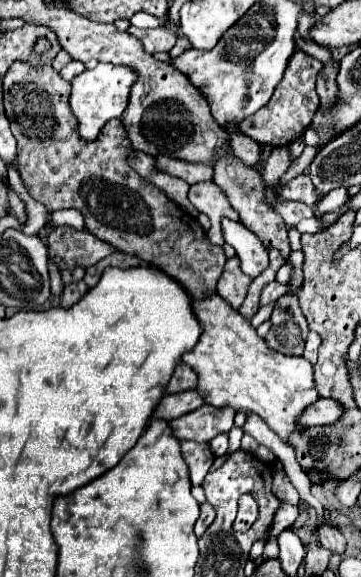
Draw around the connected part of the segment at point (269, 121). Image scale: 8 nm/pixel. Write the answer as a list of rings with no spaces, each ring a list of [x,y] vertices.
[[[297,50],[289,58],[285,76],[279,82],[279,86],[275,88],[267,106],[263,106],[259,112],[255,112],[251,118],[247,118],[247,122],[243,122],[243,126],[241,126],[243,134],[255,142],[265,142],[265,144],[273,144],[273,146],[287,146],[287,144],[295,142],[297,138],[301,138],[303,132],[309,128],[311,118],[319,110],[319,94],[315,90],[315,80],[319,76],[321,68],[323,68],[323,64],[319,60],[305,54],[303,50]]]

